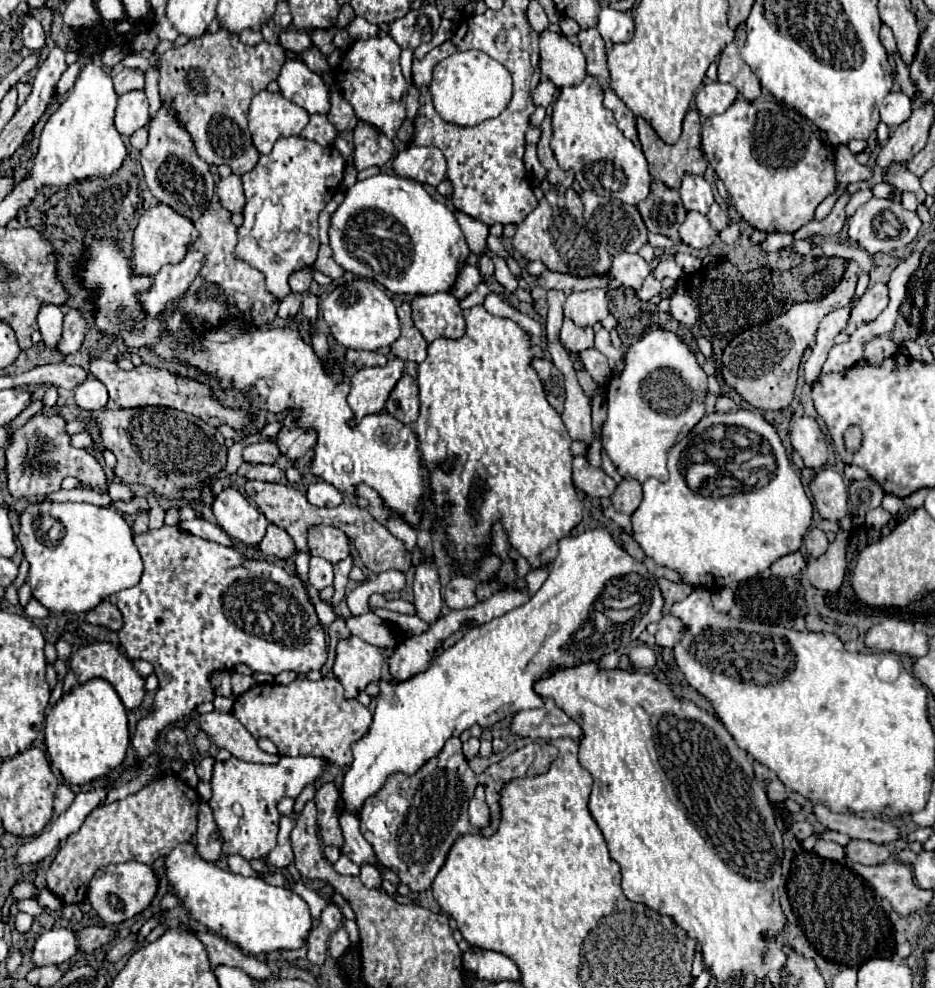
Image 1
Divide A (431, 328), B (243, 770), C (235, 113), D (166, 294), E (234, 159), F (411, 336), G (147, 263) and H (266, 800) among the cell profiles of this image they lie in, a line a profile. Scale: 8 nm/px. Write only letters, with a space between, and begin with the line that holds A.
A
B H
C E
D
F
G

